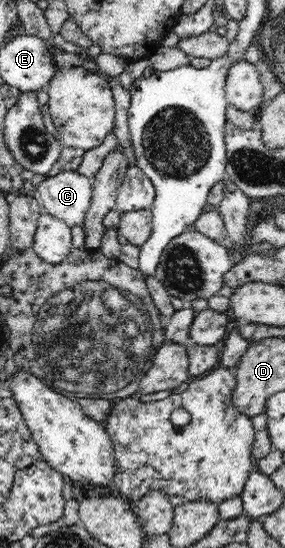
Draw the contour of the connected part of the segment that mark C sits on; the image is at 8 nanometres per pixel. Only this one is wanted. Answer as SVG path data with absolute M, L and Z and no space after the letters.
M62 171L44 179L36 196L42 212L63 220L69 227L81 226L91 205L92 178L78 171Z

